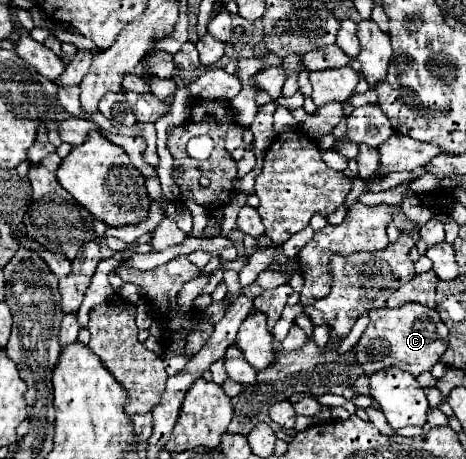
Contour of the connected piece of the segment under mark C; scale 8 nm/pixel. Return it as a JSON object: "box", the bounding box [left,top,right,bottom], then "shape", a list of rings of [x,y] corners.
{"box":[351,304,449,376],"shape":[[[405,304],[393,310],[371,310],[369,324],[351,350],[367,376],[383,372],[385,368],[399,368],[411,372],[413,376],[419,376],[421,372],[431,370],[439,362],[441,354],[447,350],[447,334],[449,330],[441,322],[437,310],[421,304]]]}

